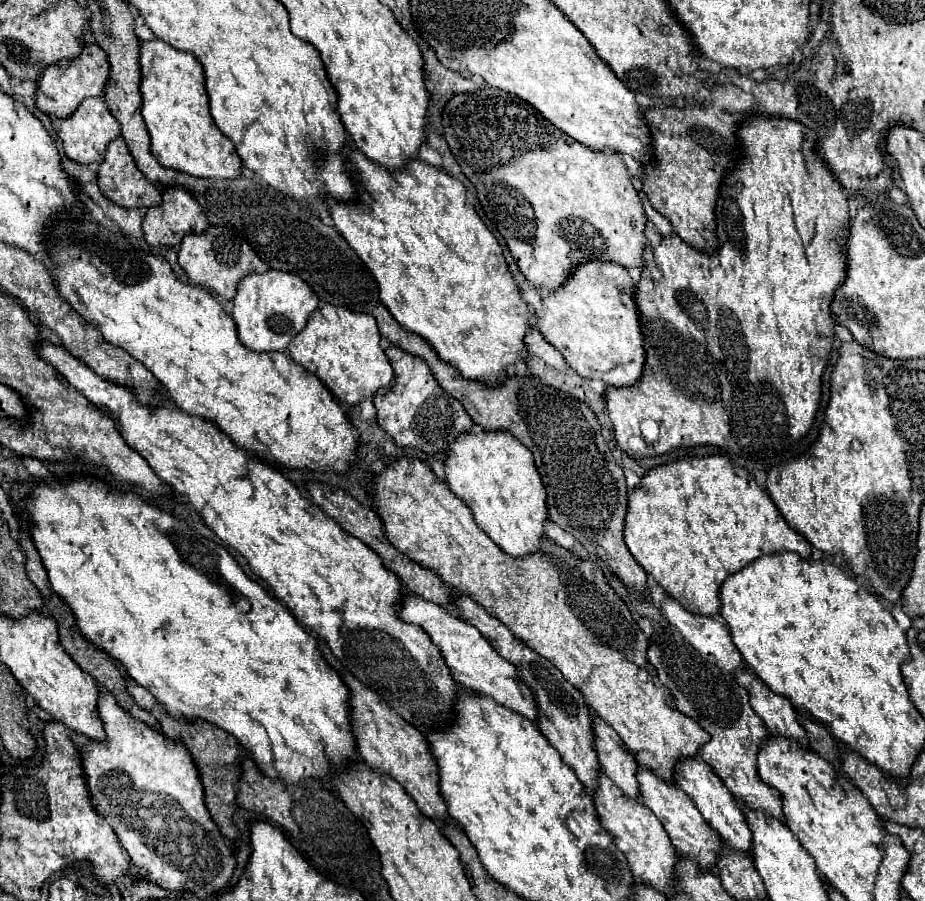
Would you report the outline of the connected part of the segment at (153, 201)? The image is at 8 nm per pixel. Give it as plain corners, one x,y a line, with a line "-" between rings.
122,137
114,139
110,145
108,145
108,151
106,151
106,157
104,157
104,163
100,165
98,169
98,185
102,189
102,193
114,201
116,205
122,205
122,207
130,207
130,209
150,209
150,207
156,207
160,205
162,201
162,195
158,191
158,187
154,183
150,183
136,167
126,143
122,141

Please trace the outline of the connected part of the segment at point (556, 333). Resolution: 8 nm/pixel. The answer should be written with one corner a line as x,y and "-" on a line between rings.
608,261
580,265
564,289
544,297
544,307
536,317
540,333
564,355
578,375
616,387
630,387
642,379
646,351
636,305
636,283
624,267

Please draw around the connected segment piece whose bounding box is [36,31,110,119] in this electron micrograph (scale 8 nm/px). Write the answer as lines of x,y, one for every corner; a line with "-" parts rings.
90,31
86,33
86,47
84,53
72,61
60,61
56,65
50,65
44,69
40,81
38,81
38,95
36,95
36,105
40,111
48,115
56,115
60,119
70,117
78,105
88,99
88,97
104,97
106,83
110,79
110,65
108,65
108,55
100,45
96,45
94,35

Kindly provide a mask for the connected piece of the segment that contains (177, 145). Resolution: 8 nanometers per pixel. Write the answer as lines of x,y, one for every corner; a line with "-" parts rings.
154,39
154,41
142,41
140,47
140,67
142,67
142,117
148,125
148,133
152,139
152,153
154,157
168,169
176,169
182,173
188,173
192,177
204,177
204,179
238,179
242,177
242,161
234,149
234,143
216,127
210,107
208,107
208,95
204,89
204,73
202,65
192,53
176,51
168,43

